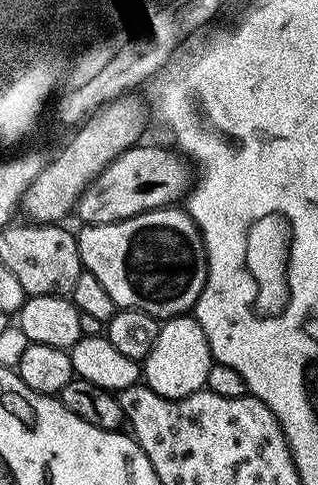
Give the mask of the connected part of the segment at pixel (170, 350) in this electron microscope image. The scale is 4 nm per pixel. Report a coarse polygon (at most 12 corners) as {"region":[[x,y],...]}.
{"region":[[189,313],[161,323],[143,382],[164,399],[206,390],[214,362]]}

